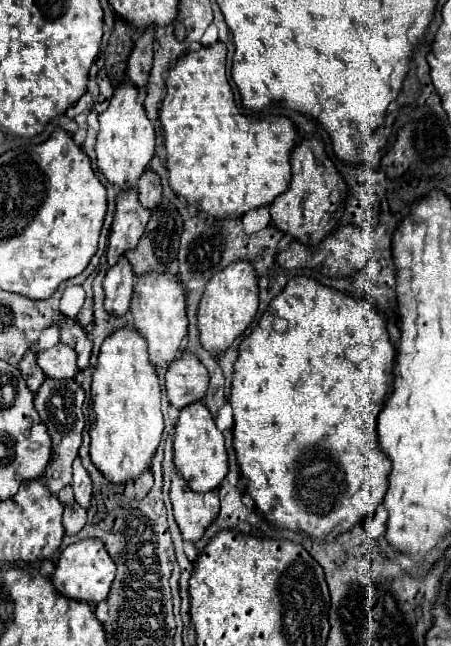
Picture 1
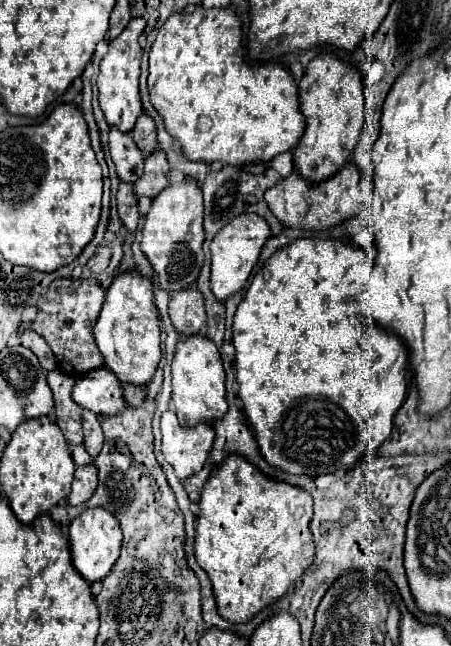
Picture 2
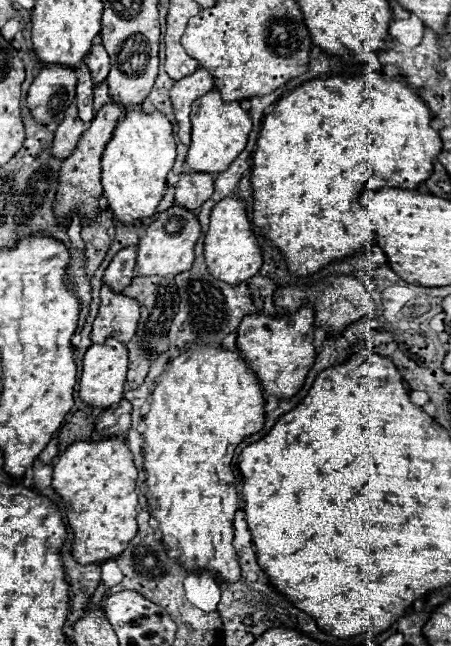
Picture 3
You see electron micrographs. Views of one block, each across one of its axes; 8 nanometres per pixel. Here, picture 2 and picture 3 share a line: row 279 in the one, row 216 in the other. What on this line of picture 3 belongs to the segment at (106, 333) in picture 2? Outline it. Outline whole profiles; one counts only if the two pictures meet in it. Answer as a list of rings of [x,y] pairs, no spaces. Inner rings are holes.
[[[142,108],[128,110],[124,120],[116,124],[110,142],[102,154],[102,186],[112,214],[120,222],[136,222],[150,218],[166,190],[166,174],[176,158],[176,142],[172,124],[164,112],[152,114]]]

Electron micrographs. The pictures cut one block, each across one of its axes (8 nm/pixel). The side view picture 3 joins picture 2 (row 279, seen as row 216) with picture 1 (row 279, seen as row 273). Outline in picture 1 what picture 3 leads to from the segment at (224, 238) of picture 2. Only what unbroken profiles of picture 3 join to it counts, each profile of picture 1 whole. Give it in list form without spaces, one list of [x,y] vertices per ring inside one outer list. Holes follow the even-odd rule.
[[[236,260],[234,264],[216,272],[212,280],[206,284],[198,308],[198,330],[202,346],[220,356],[234,342],[234,338],[242,334],[246,326],[252,322],[258,310],[258,294],[258,276],[252,262]]]

